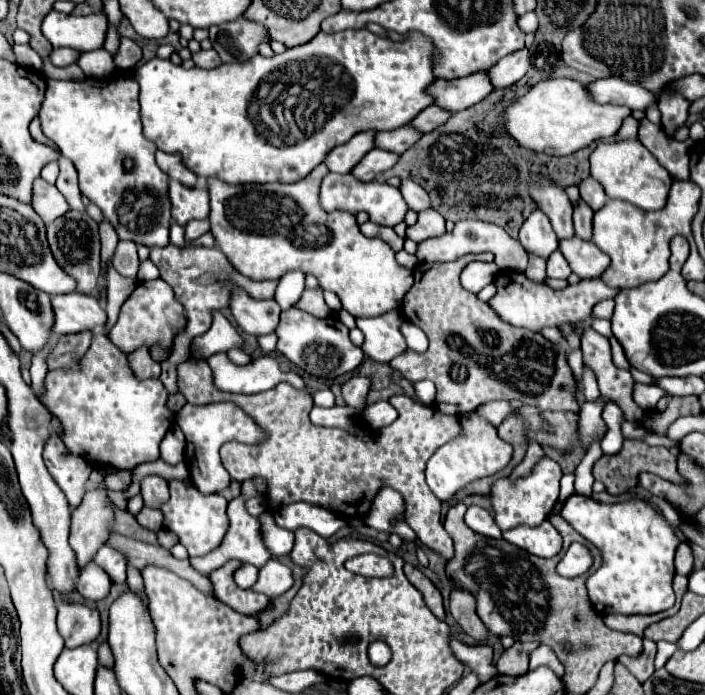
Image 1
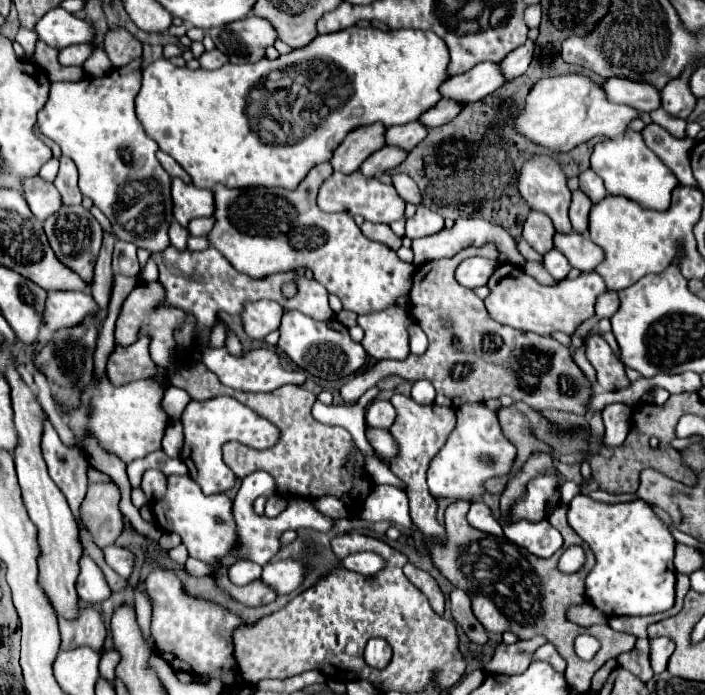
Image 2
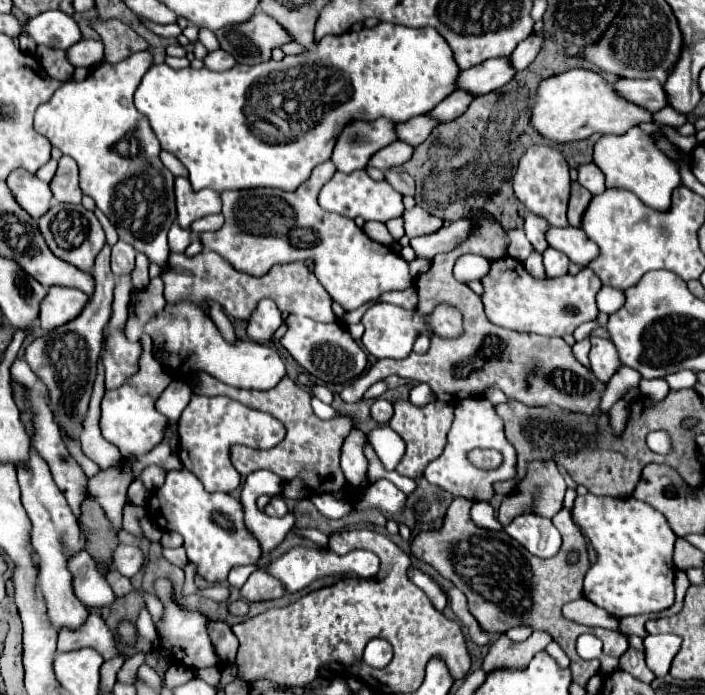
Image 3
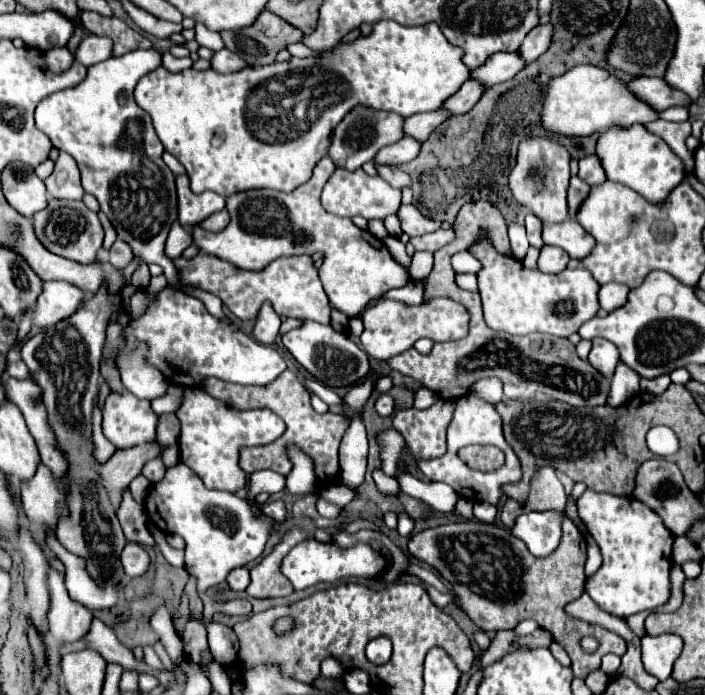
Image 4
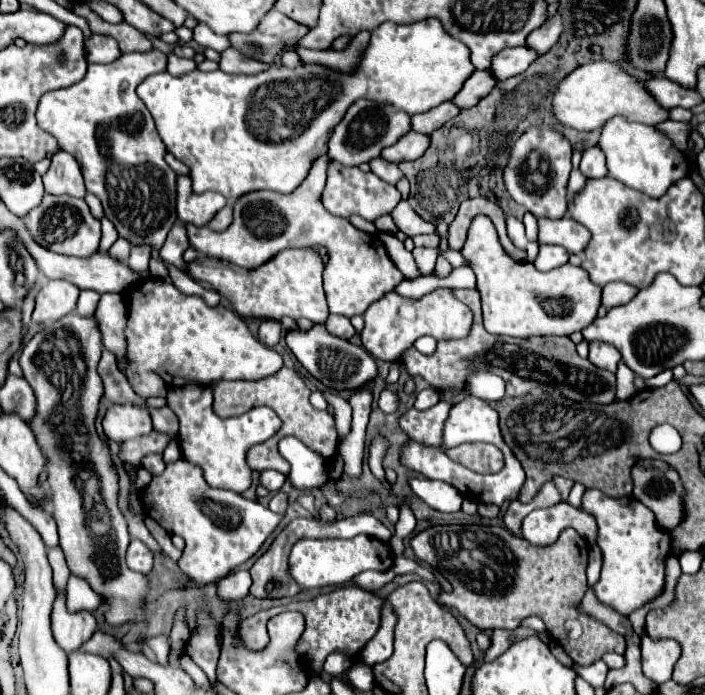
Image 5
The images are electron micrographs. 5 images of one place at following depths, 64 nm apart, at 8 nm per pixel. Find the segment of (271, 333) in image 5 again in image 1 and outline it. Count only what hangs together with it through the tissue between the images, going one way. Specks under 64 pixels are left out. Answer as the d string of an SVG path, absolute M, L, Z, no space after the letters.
M240 286L230 288L230 312L238 326L252 336L270 334L278 326L280 308L274 300L256 300Z

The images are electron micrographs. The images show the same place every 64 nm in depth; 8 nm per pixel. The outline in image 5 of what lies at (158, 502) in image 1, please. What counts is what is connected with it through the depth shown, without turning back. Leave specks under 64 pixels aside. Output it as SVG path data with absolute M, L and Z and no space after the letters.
M150 454L148 458L144 458L142 466L144 466L152 476L162 474L162 472L164 472L164 468L166 468L166 464L162 462L162 454Z

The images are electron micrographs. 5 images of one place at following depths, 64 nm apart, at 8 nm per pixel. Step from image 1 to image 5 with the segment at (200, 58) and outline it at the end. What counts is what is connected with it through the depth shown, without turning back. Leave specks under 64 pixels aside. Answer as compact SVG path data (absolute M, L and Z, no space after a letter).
M226 48L222 54L220 54L220 60L218 60L218 66L222 72L228 72L228 74L256 74L264 68L270 68L268 64L262 64L262 62L256 62L252 58L246 58L242 54L238 54L236 50L232 48Z

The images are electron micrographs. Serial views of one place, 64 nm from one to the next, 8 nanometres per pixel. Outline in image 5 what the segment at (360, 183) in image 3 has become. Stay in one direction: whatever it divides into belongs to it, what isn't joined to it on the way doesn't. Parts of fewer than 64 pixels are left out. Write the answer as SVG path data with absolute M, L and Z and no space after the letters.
M330 162L328 182L326 182L326 188L322 194L322 204L334 216L350 218L352 214L358 214L366 220L376 220L384 214L390 214L400 200L402 200L402 196L396 190L396 186L380 180L376 174L362 172L360 168L344 168L338 162Z

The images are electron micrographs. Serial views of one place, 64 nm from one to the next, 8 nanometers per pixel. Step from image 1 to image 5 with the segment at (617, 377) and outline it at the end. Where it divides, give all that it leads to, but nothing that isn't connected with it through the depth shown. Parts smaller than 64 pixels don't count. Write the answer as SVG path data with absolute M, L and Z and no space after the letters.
M594 340L594 342L590 342L590 356L588 356L588 360L594 366L600 366L602 370L616 372L616 364L620 360L620 352L608 342Z

